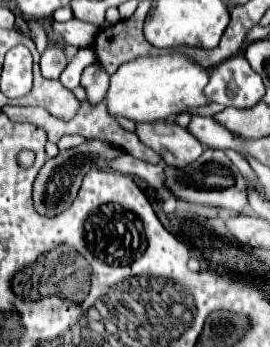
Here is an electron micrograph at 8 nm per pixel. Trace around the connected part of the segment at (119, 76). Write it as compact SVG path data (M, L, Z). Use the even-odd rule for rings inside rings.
M164 54L164 56L146 56L136 58L126 64L122 64L112 76L110 76L110 88L106 92L106 108L112 116L122 116L134 122L154 122L154 120L166 120L168 116L176 116L184 112L188 106L204 106L206 96L202 94L202 86L208 82L210 70L198 66L188 58L186 54Z

